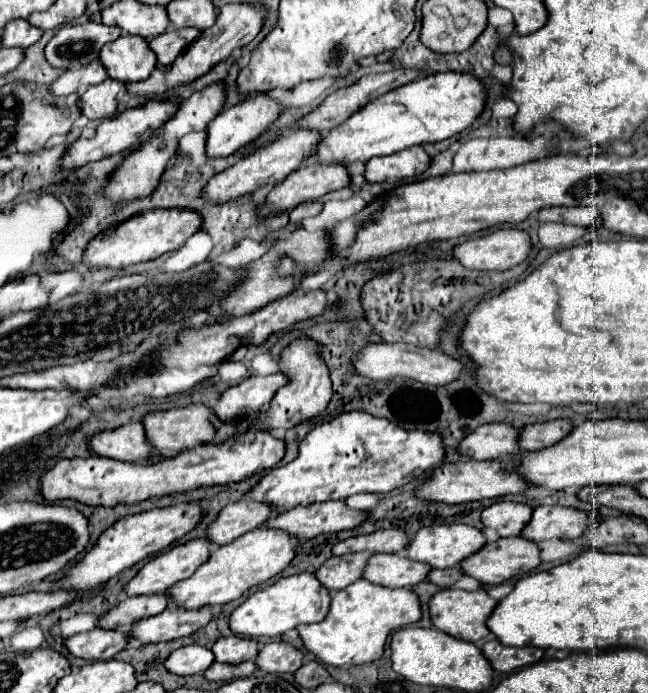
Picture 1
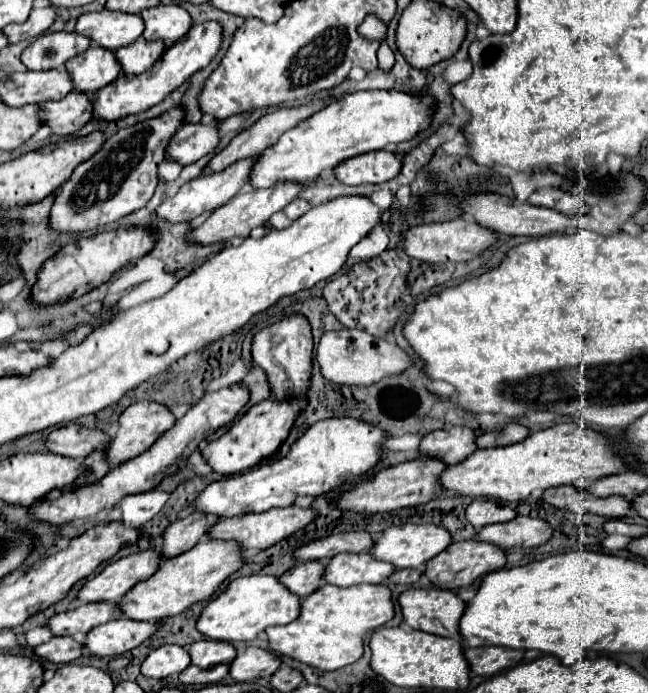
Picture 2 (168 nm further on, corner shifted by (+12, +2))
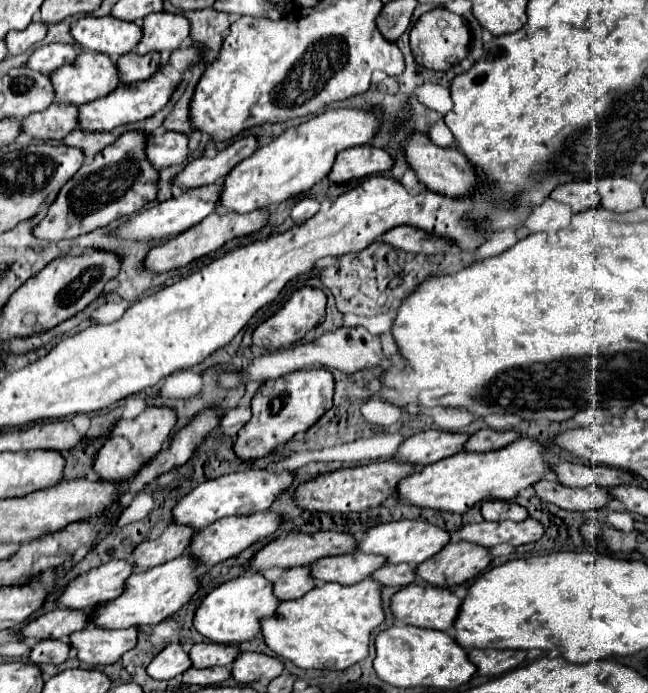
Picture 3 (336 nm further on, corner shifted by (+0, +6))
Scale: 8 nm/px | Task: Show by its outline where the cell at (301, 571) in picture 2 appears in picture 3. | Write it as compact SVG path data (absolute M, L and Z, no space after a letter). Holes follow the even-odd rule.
M292 567L286 569L280 579L276 579L272 583L274 595L278 597L278 601L290 601L290 599L298 599L302 595L306 595L310 589L314 589L316 583L312 581L308 567Z

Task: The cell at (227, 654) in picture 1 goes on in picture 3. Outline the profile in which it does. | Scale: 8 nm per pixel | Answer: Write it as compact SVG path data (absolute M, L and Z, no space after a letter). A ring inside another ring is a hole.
M198 643L190 649L190 659L194 669L206 669L216 665L232 665L232 661L238 657L238 649L234 645L222 645L222 643Z

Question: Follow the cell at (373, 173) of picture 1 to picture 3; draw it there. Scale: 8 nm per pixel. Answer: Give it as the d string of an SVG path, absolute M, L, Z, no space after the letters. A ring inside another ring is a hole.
M360 145L348 147L336 155L336 161L328 173L332 183L348 183L352 179L366 179L380 175L392 167L392 157L378 147Z

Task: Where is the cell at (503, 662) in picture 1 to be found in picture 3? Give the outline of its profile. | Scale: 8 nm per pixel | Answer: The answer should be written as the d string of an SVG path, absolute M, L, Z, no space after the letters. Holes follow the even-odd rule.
M472 649L468 653L468 659L476 665L480 675L496 677L510 669L516 669L524 661L524 651L512 651L512 649Z

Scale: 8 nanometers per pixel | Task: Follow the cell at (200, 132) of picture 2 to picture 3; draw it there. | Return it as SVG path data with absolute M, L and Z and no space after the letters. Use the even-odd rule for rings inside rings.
M164 131L150 135L146 141L146 157L158 169L184 163L188 159L188 153L188 135L184 133Z

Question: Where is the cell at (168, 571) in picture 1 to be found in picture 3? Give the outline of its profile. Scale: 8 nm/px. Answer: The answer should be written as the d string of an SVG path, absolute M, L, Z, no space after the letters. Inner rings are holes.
M110 561L90 569L64 587L64 591L56 597L56 605L66 609L92 611L96 605L116 599L124 587L124 579L128 579L130 573L130 561Z

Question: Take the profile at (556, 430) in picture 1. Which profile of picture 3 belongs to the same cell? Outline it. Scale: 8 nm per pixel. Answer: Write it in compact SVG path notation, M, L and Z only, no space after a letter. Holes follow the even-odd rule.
M480 429L470 435L470 439L464 445L464 451L472 453L486 453L486 451L496 451L512 441L516 441L520 435L516 431L494 431L494 429Z

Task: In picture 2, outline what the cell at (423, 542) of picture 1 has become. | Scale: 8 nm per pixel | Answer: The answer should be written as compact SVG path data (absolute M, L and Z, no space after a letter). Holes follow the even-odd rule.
M394 525L376 541L372 553L398 569L424 567L452 543L452 535L438 525Z

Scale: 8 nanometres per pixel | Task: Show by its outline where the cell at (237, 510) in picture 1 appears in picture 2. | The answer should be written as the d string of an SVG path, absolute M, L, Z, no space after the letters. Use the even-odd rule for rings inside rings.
M192 511L184 519L178 519L164 531L164 547L162 555L164 557L176 557L188 549L192 549L200 537L208 535L208 531L220 521L220 517L212 513L202 513L202 511Z

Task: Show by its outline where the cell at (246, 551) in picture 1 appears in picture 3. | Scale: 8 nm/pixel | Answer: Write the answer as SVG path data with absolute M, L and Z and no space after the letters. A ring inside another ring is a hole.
M184 553L168 563L152 567L148 571L134 571L126 583L120 597L114 601L102 603L92 611L92 625L100 629L128 629L128 627L142 627L142 625L158 625L172 613L176 613L190 597L196 593L196 561L188 561Z

